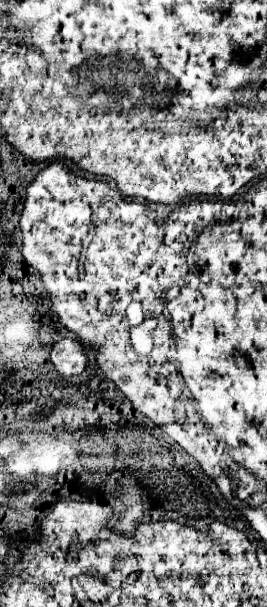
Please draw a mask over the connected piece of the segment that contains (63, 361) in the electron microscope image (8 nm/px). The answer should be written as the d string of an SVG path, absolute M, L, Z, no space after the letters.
M62 338L54 344L54 348L50 352L50 360L62 376L82 374L84 368L88 366L88 358L84 354L82 344L78 344L76 340L70 340L70 338Z

